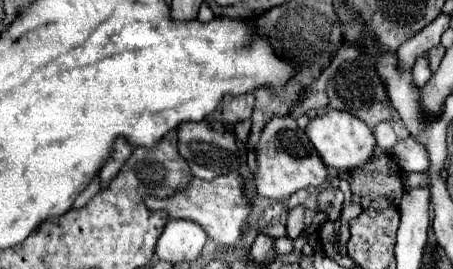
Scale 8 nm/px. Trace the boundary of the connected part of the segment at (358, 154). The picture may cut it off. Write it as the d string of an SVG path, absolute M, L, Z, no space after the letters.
M328 111L326 115L312 119L306 133L308 133L312 145L316 147L316 151L320 153L322 161L328 167L350 171L350 169L356 169L356 167L364 167L374 157L376 139L372 135L372 129L364 121L356 119L354 115L350 115L346 111Z

